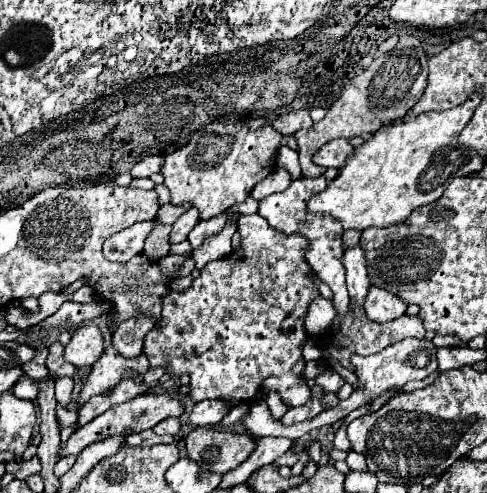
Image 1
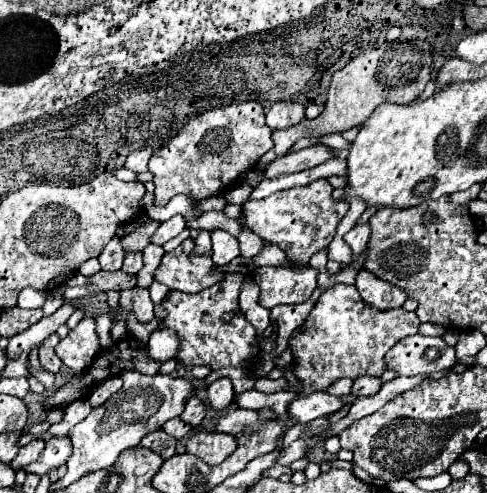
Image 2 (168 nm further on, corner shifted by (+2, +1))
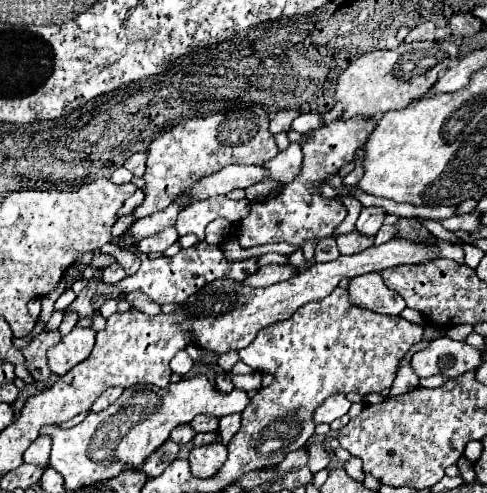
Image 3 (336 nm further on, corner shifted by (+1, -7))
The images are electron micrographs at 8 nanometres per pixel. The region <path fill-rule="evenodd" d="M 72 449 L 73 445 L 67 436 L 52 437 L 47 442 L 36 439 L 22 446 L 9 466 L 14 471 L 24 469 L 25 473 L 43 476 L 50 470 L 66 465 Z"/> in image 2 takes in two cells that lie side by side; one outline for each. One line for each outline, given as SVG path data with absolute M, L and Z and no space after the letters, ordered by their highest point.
M67 436L52 437L45 443L39 458L25 466L25 473L34 473L38 476L48 474L50 470L66 465L72 453L73 445Z
M36 439L30 442L30 444L22 446L22 448L19 449L17 456L15 456L13 461L11 461L9 466L16 471L25 469L25 466L28 464L33 464L33 462L39 458L41 451L45 449L45 443L46 442L44 442L44 440Z

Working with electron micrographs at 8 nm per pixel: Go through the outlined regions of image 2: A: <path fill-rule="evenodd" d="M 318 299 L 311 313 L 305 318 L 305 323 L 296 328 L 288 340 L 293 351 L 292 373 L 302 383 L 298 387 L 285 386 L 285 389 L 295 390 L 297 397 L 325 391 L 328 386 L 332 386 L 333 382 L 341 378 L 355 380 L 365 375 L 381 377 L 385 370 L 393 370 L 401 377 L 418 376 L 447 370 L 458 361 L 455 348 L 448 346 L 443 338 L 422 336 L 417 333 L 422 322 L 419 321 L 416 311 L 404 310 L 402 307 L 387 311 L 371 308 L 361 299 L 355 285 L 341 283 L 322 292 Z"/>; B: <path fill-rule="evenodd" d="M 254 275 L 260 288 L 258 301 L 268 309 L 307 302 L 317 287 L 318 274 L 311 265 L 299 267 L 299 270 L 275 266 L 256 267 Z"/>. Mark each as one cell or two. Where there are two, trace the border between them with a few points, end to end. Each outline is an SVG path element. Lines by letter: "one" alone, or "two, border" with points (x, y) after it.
A: two, border (416, 333), (399, 339), (384, 354), (383, 364), (386, 369)
B: one

